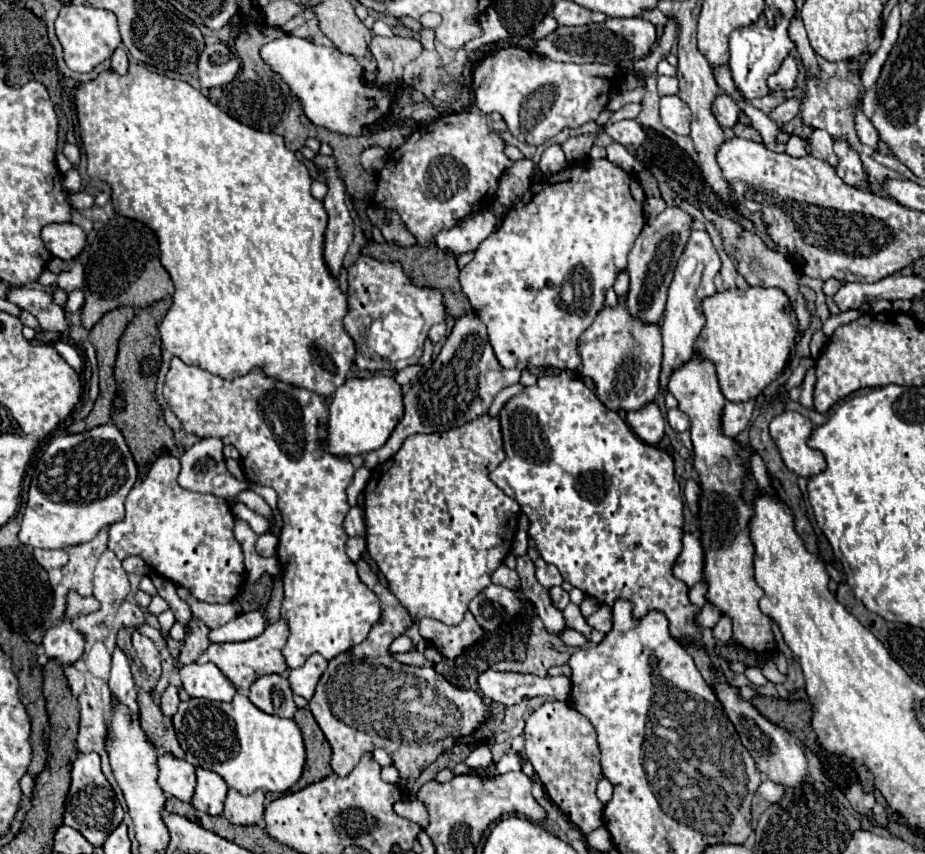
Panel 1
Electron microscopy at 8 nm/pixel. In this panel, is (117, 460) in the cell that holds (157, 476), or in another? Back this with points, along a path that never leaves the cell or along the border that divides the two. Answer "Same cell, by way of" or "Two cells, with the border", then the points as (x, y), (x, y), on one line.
Two cells, with the border (107, 528), (111, 524), (123, 520), (125, 500), (129, 492), (134, 488), (134, 485), (139, 482), (139, 478)

